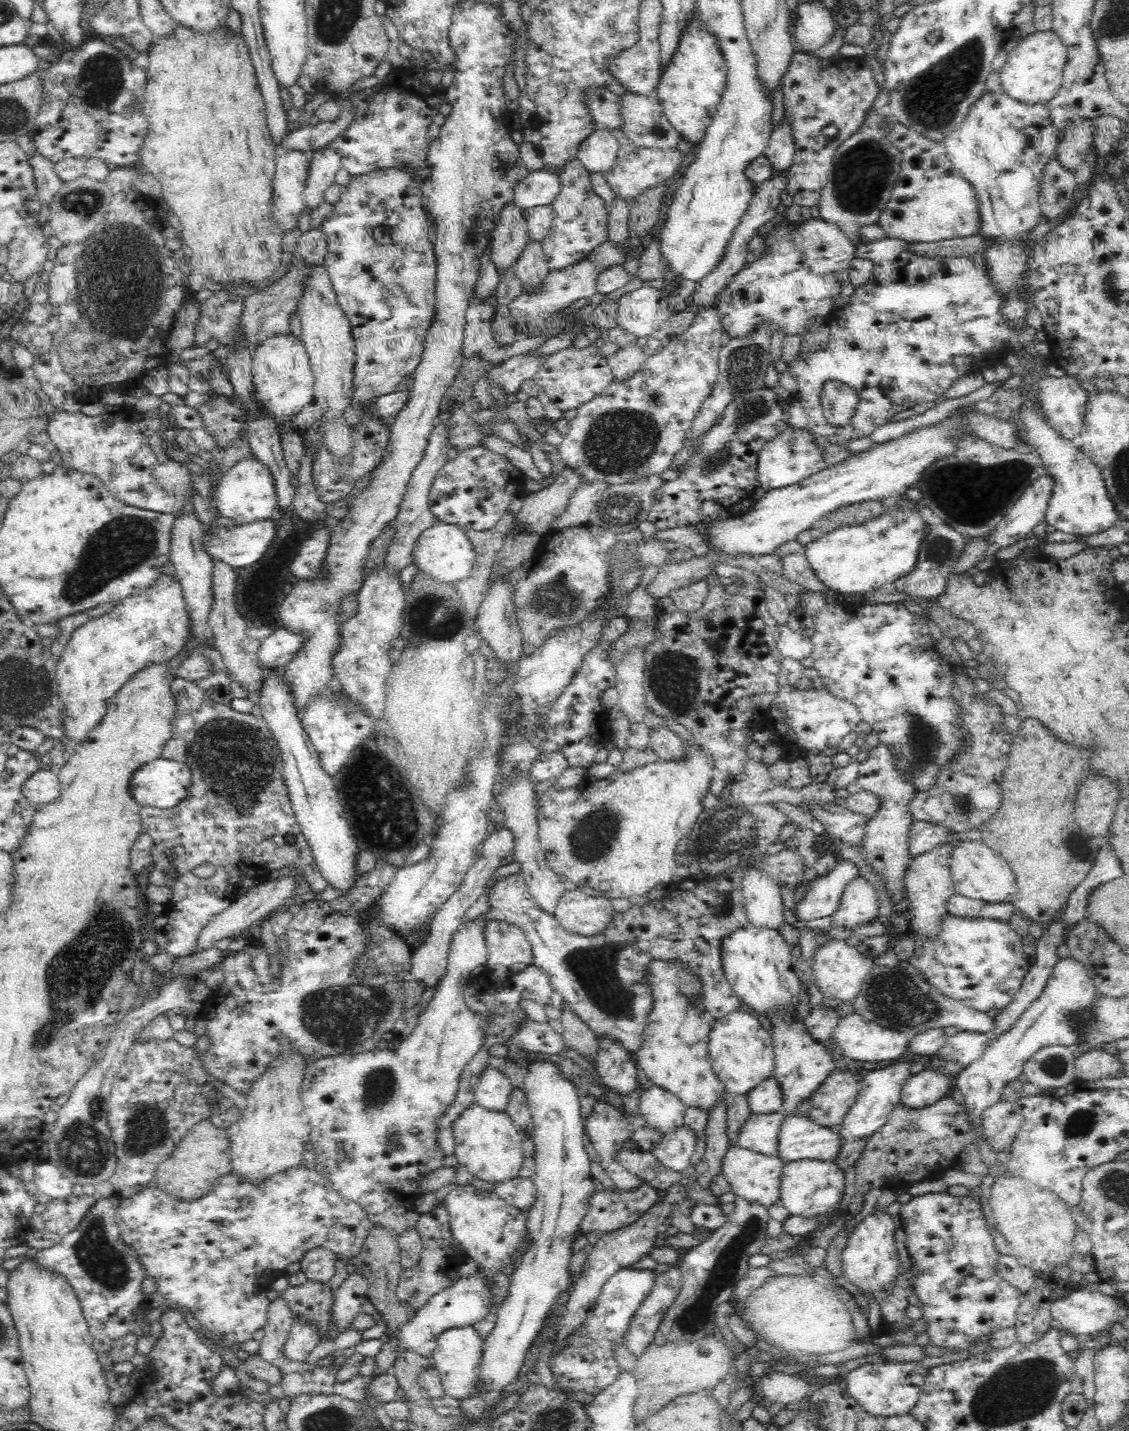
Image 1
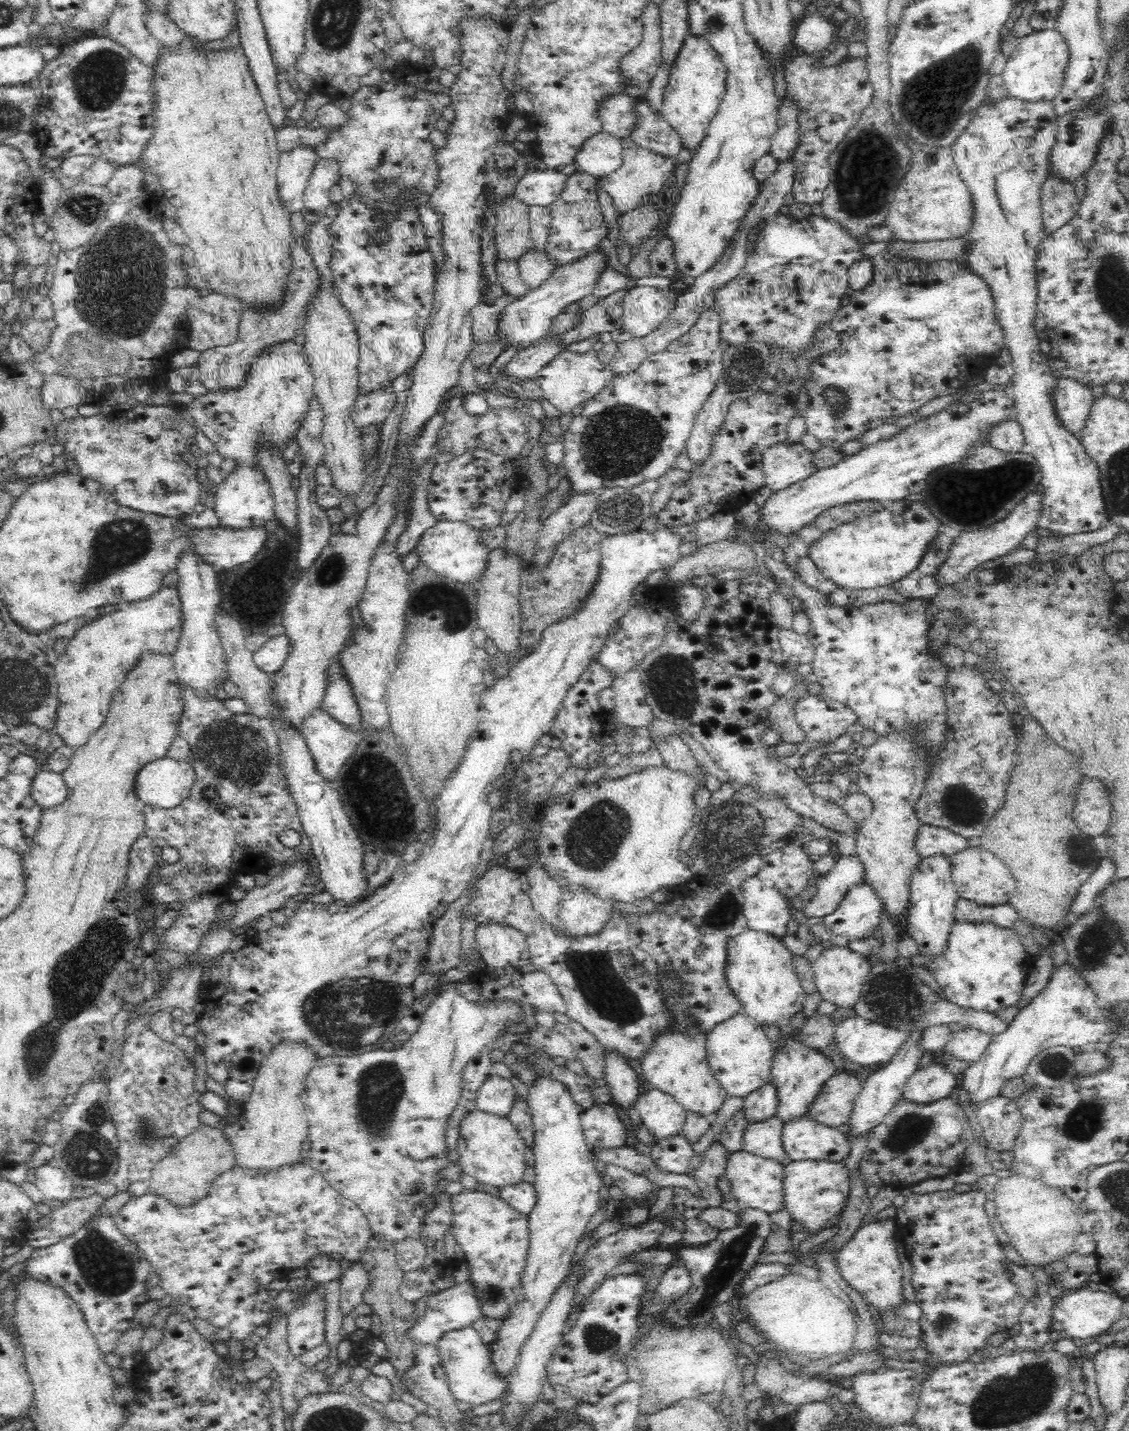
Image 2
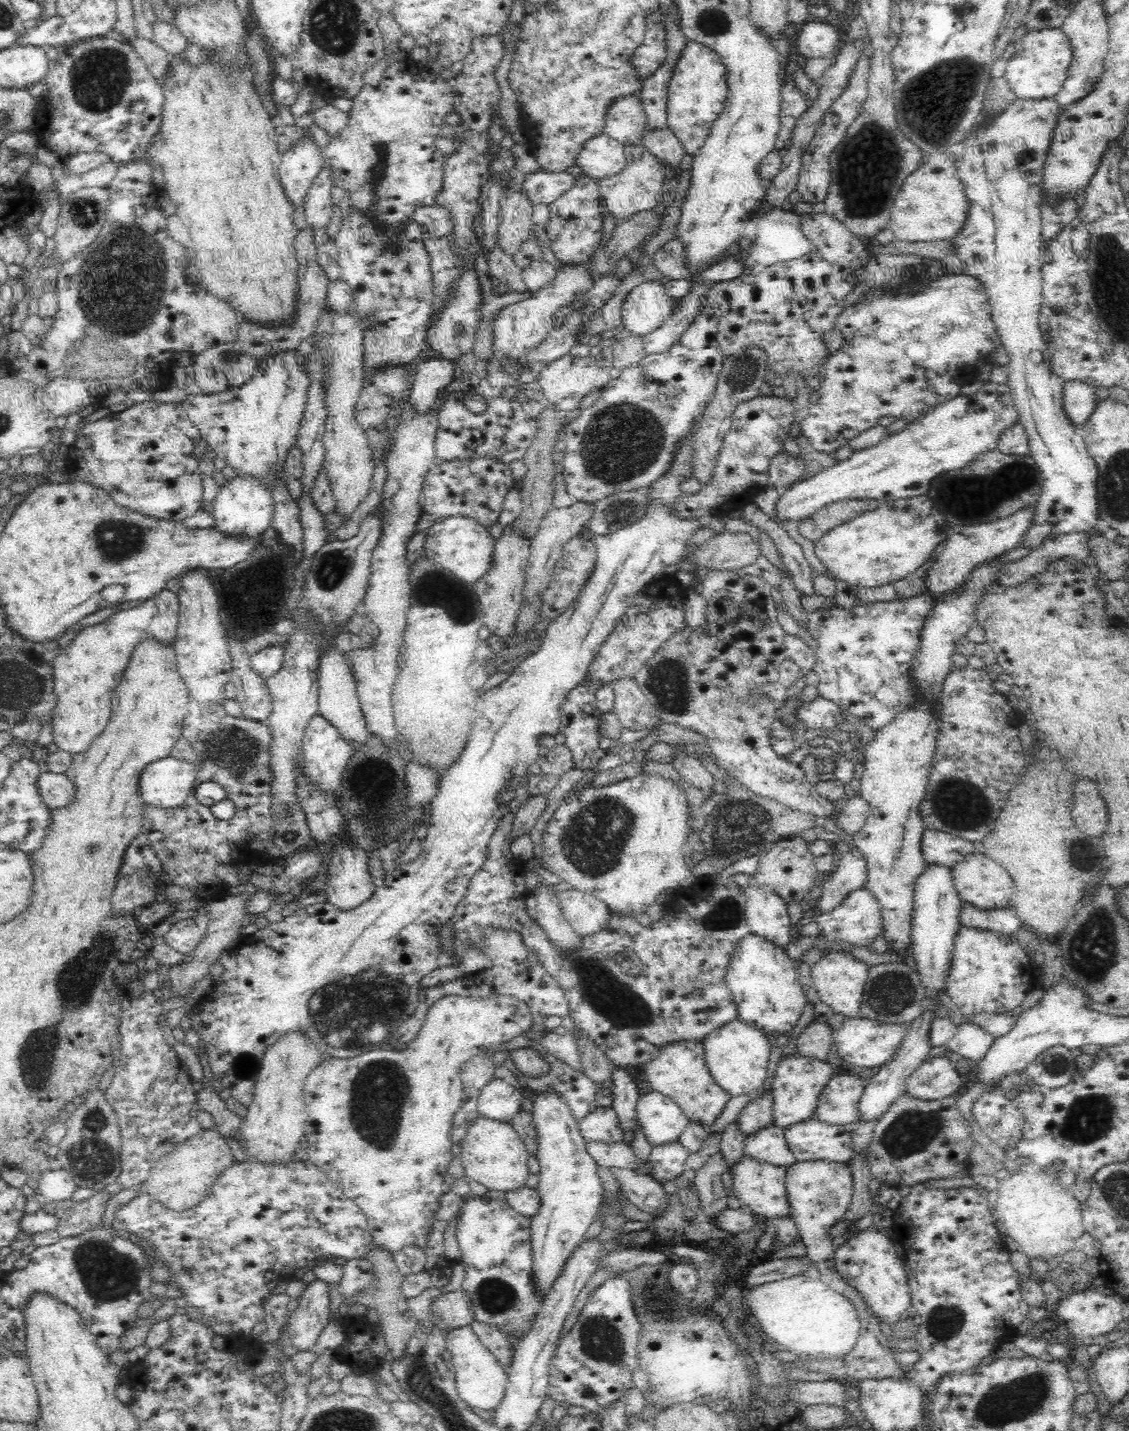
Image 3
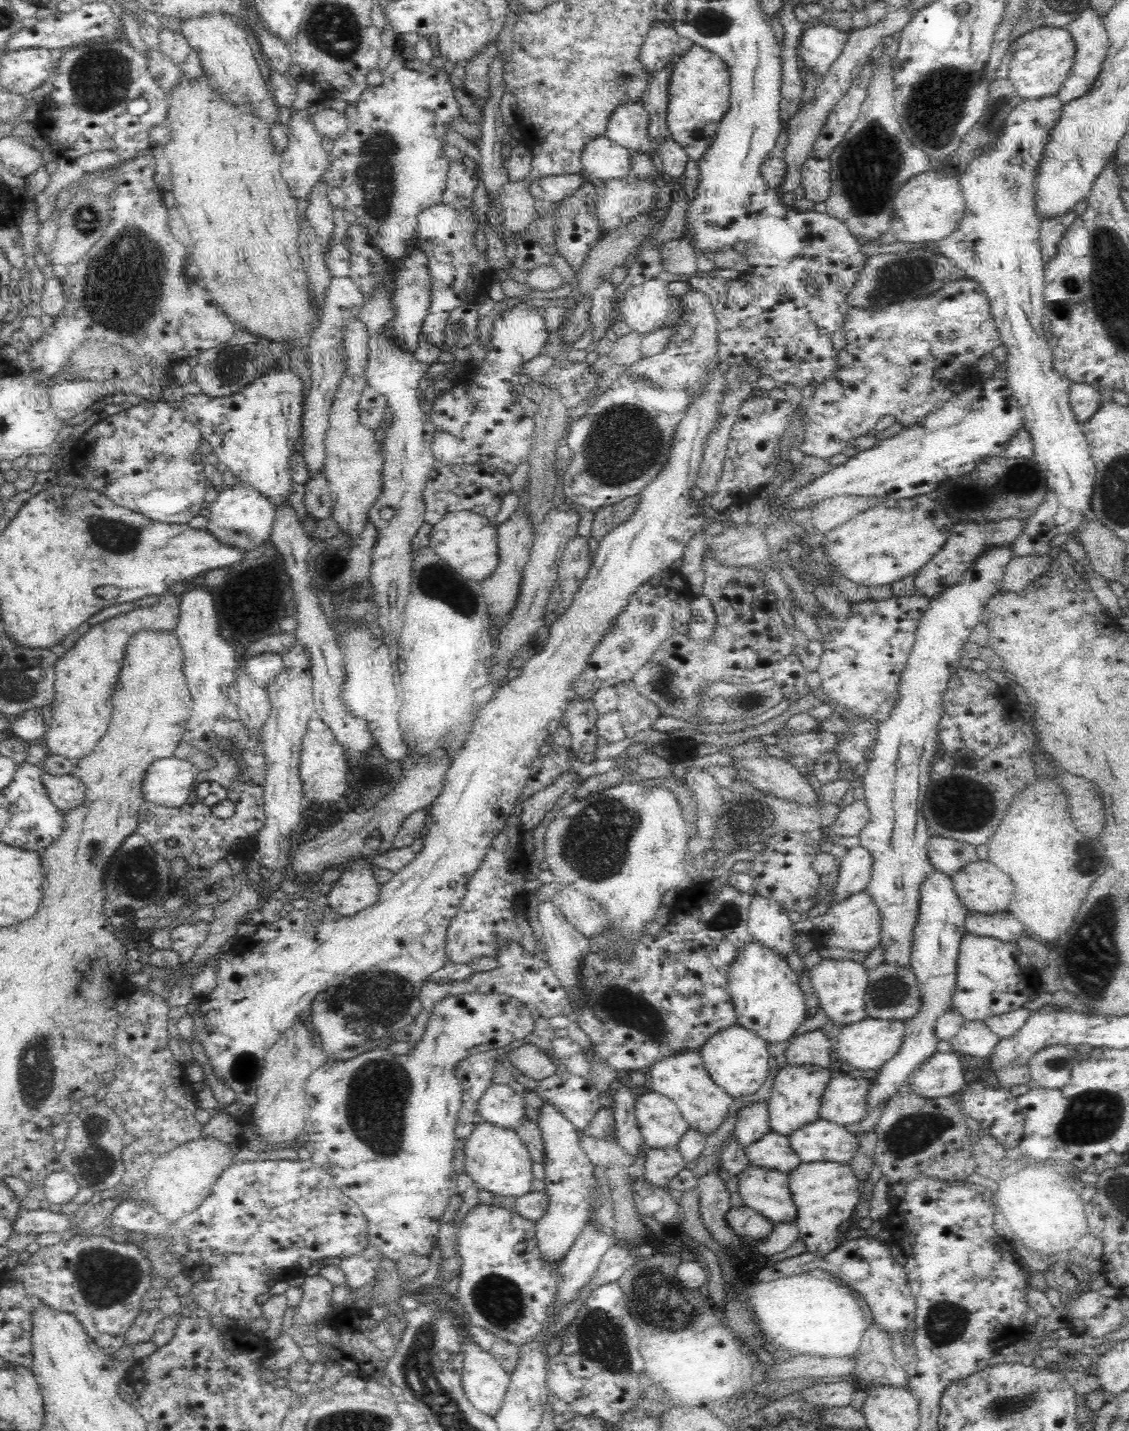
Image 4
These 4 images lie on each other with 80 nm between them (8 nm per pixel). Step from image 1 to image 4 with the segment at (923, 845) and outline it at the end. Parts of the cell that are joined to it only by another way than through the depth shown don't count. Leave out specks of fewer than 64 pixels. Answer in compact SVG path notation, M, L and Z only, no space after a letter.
M930 836L926 851L935 870L950 877L966 864L976 862L978 856L982 855L976 854L976 848L972 844L941 836Z

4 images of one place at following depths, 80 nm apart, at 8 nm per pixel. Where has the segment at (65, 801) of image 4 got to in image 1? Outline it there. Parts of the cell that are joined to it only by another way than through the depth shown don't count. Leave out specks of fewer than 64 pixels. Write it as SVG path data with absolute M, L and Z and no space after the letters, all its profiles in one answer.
M44 766L25 781L22 793L35 808L40 804L55 802L62 793L59 777L49 767Z

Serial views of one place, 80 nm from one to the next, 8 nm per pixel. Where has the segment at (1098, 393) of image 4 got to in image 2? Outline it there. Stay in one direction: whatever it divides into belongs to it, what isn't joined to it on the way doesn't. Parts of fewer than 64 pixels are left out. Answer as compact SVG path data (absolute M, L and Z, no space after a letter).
M1058 378L1052 388L1052 401L1058 419L1076 436L1086 424L1094 398L1091 387L1072 378Z

